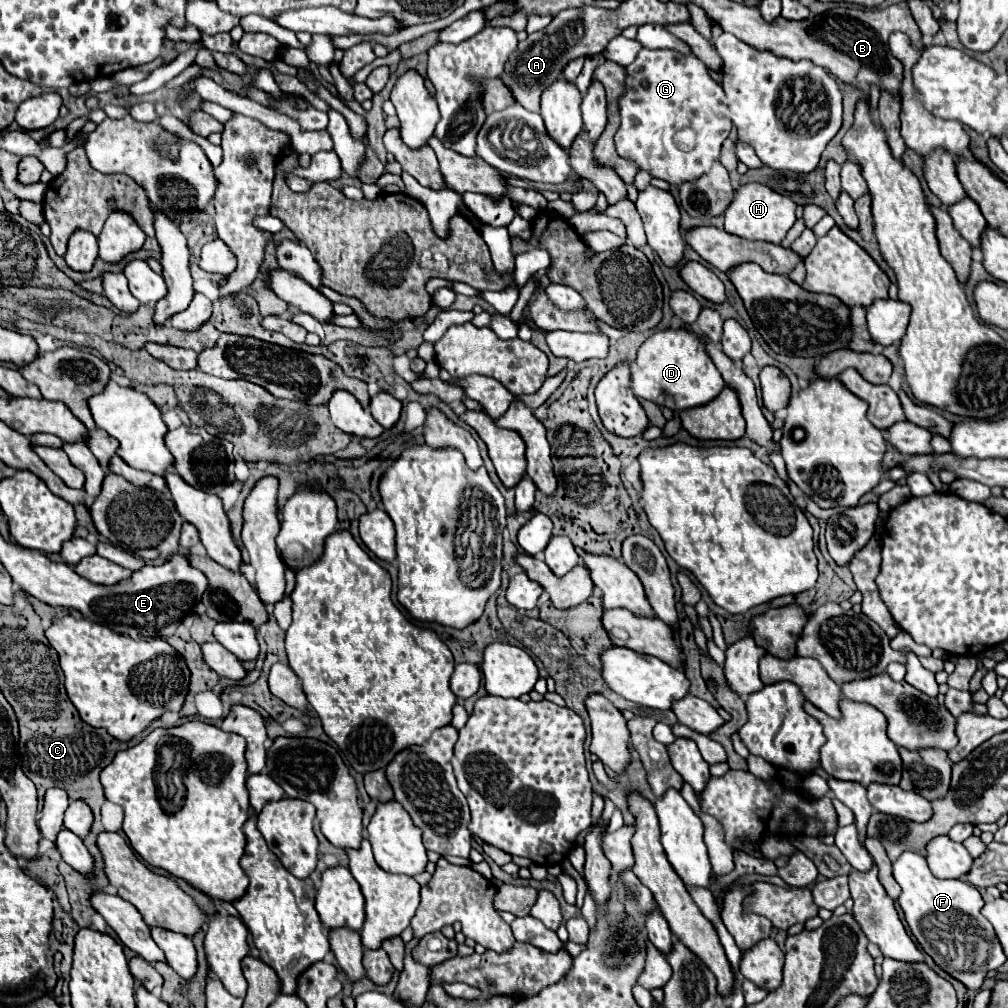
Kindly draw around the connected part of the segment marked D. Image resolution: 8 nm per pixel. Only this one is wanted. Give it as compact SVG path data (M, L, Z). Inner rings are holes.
M666 328L654 332L640 348L636 356L636 370L632 372L632 392L638 398L650 400L670 410L686 410L702 406L716 398L726 386L718 368L704 352L706 336L688 328Z

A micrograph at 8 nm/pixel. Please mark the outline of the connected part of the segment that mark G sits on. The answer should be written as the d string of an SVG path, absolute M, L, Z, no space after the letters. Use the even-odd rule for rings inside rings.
M640 50L636 60L626 66L628 68L628 80L626 80L626 94L620 98L620 128L616 132L616 150L620 156L638 162L640 170L648 170L652 176L668 180L670 184L682 184L688 180L700 178L714 160L718 160L720 146L728 138L728 132L732 128L732 122L726 114L726 94L722 86L712 80L702 60L696 56L684 56L676 50ZM690 128L696 132L696 146L692 150L680 150L674 142L674 136Z

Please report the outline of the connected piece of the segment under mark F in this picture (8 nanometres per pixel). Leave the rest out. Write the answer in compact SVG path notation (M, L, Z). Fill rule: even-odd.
M916 852L900 854L892 868L894 880L902 888L898 902L904 910L908 928L918 940L918 944L932 956L932 960L942 970L960 980L968 990L978 990L986 972L996 970L1006 960L990 922L980 914L980 908L984 906L980 892L964 880L936 878L930 872L924 856ZM980 942L984 942L984 952L978 952Z

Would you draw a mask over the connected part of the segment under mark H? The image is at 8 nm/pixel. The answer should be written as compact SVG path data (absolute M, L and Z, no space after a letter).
M744 184L736 190L736 196L728 210L724 212L724 230L746 240L764 240L780 244L786 232L794 226L796 220L796 202L788 196L782 196L762 184Z

